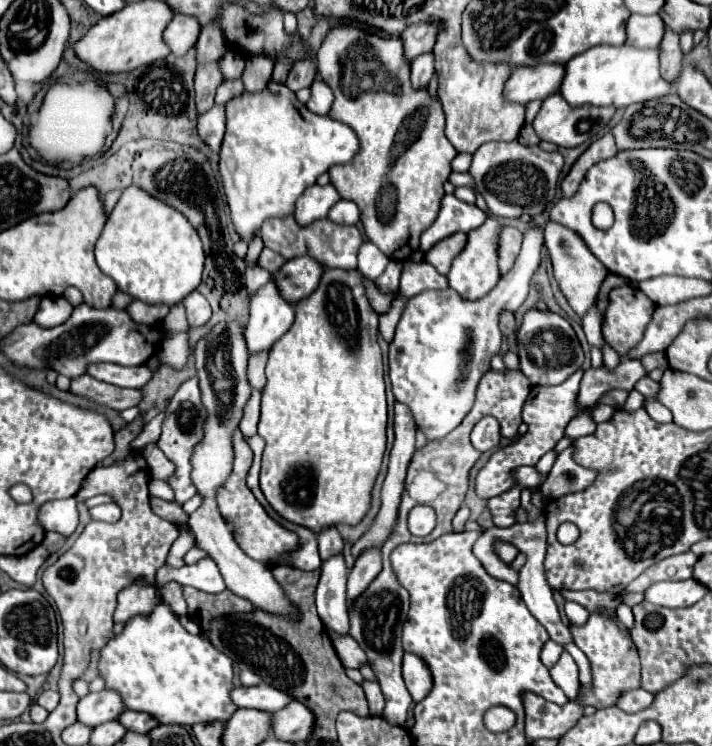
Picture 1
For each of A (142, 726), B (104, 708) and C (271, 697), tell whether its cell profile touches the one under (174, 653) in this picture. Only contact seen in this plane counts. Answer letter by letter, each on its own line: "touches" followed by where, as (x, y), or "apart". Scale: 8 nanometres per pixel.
A: touches (143, 712)
B: touches (118, 695)
C: touches (231, 699)

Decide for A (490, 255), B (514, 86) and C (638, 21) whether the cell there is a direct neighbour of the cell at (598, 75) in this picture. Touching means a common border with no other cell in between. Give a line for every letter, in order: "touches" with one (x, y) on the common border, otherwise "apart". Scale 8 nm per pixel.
A: apart
B: touches (561, 79)
C: touches (639, 47)

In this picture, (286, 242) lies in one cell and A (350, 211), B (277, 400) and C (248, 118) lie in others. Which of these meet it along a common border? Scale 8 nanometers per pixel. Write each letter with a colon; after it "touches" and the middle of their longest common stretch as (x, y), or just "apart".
A: touches (339, 223)
B: touches (340, 267)
C: touches (273, 218)

